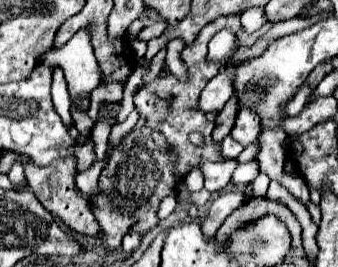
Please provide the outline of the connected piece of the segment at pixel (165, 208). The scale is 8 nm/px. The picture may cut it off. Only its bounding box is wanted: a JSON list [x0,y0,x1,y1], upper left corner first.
[157,192,176,220]

